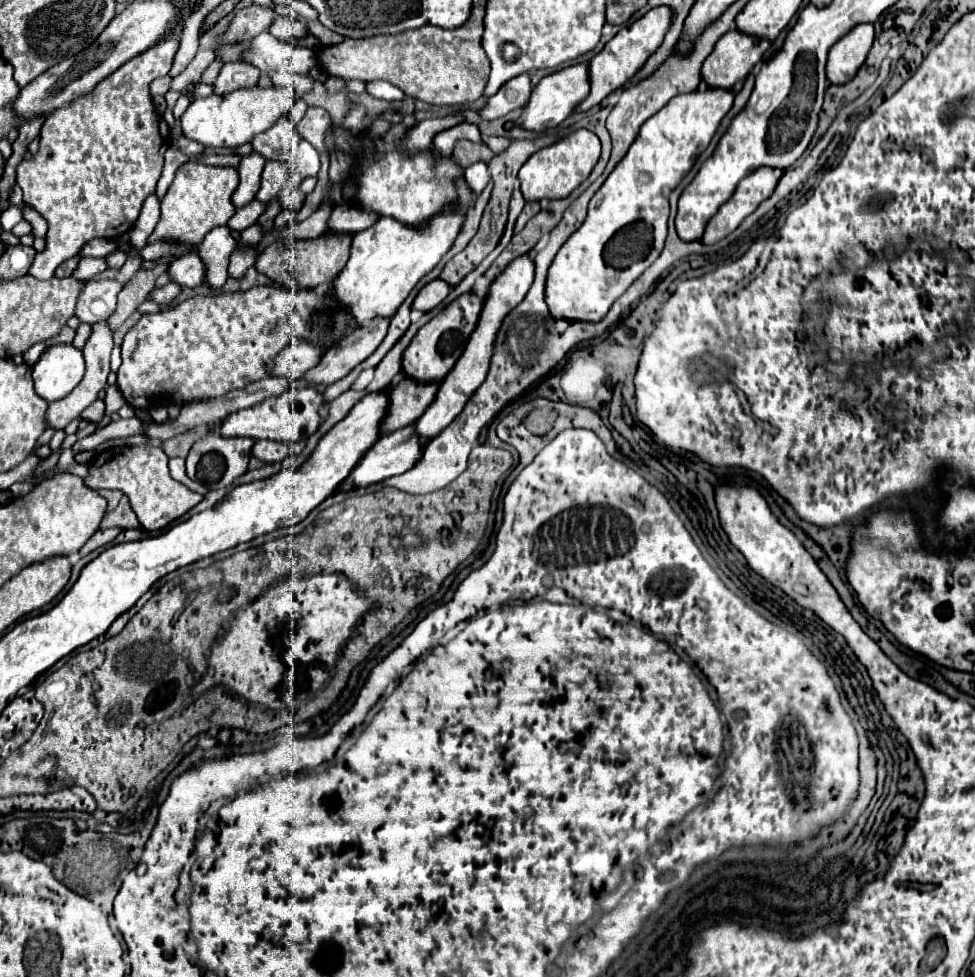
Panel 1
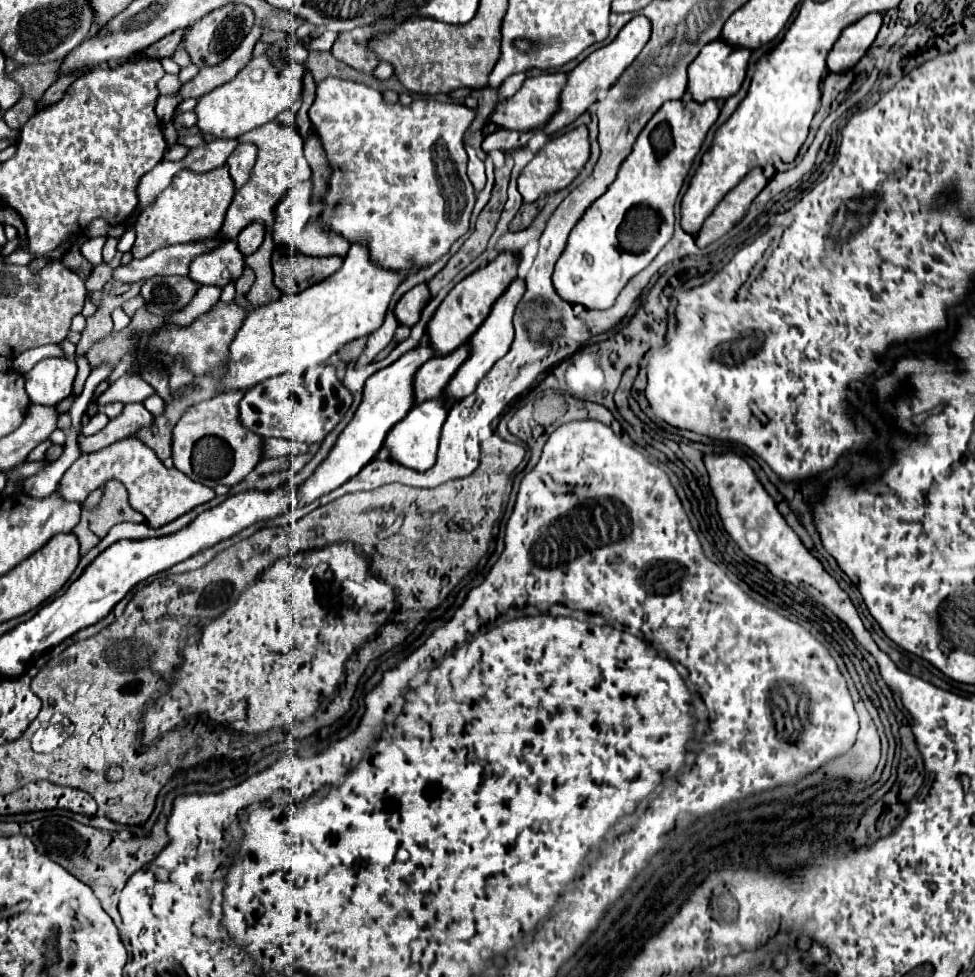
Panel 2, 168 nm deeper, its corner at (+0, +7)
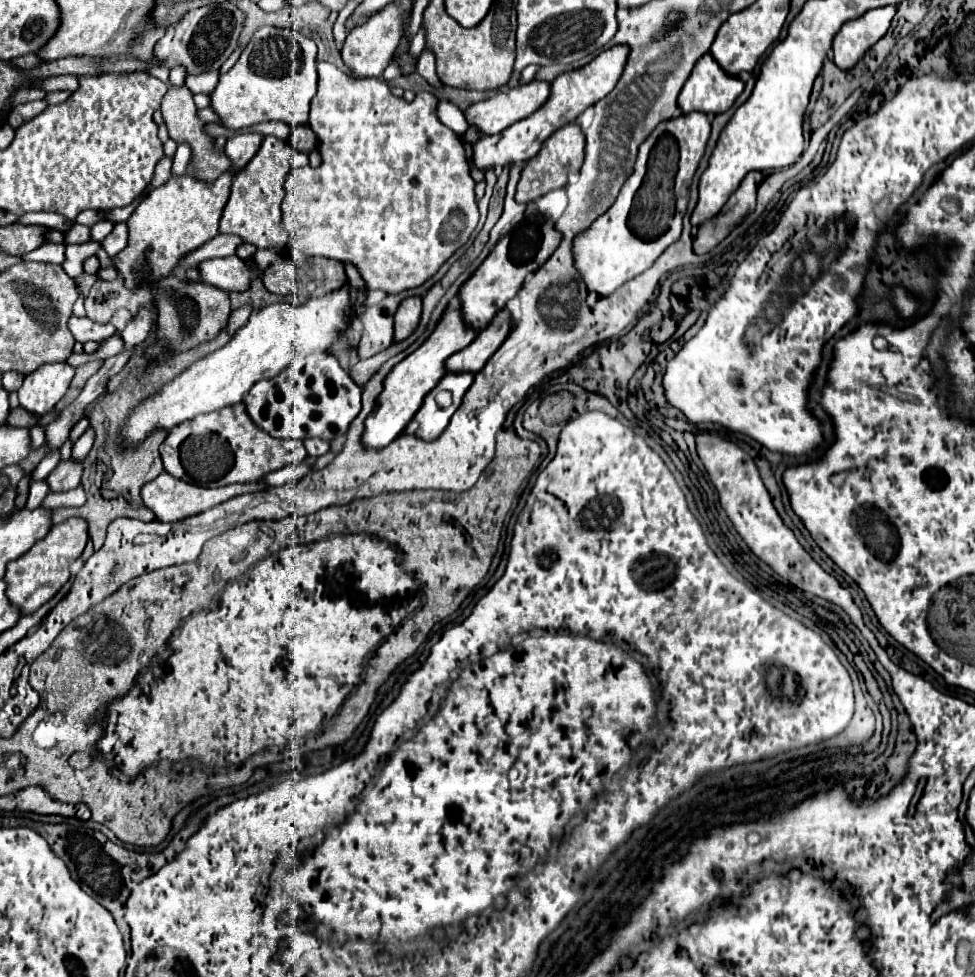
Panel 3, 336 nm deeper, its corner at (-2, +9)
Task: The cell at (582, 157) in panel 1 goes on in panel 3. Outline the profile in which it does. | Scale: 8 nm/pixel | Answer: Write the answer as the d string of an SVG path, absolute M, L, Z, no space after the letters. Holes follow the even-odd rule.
M576 122L556 130L556 134L544 142L542 150L534 158L530 158L528 164L524 166L518 188L516 188L516 202L528 204L528 202L548 194L550 190L564 188L568 184L568 176L576 174L584 162L584 146L586 146L586 138Z

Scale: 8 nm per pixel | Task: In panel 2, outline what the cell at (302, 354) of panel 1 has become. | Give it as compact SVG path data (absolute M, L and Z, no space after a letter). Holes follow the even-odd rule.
M352 244L338 272L304 292L284 294L280 300L260 306L244 318L230 344L230 360L218 392L248 390L266 378L324 364L348 342L380 328L390 298L404 276L406 272L390 272L372 264L368 248Z

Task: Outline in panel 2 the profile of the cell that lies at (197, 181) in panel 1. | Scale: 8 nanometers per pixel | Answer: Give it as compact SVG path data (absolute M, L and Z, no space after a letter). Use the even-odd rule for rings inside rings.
M226 166L204 174L180 170L172 178L170 186L162 190L160 196L156 196L156 200L148 208L144 208L144 212L138 216L134 224L136 242L132 248L132 256L144 258L164 246L184 242L204 242L208 238L214 238L222 228L226 210L234 198L234 190L236 188Z

